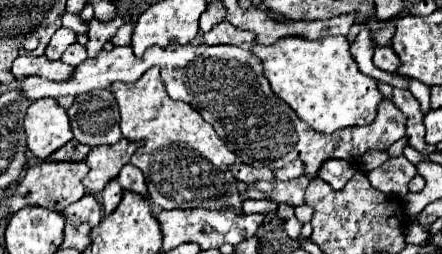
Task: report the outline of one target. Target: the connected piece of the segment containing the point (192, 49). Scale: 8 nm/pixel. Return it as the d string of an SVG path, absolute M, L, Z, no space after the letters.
M130 46L112 48L110 52L102 50L96 58L84 60L76 66L74 76L68 82L48 82L38 76L30 76L26 80L16 80L16 86L22 88L28 100L38 98L60 98L66 94L78 96L96 88L108 88L114 82L136 82L148 68L160 66L162 82L168 92L172 92L172 100L180 100L190 104L194 110L202 114L202 118L212 124L218 136L238 154L244 164L254 168L280 168L296 158L300 158L306 166L306 176L312 180L318 176L320 166L326 160L360 160L368 150L388 150L396 140L406 134L406 116L390 102L384 100L380 104L378 116L368 126L352 126L336 130L334 134L318 134L306 122L302 122L296 112L280 100L266 76L262 74L260 60L252 56L250 50L238 46L178 46L170 48L152 46L144 52L142 58L136 58Z

